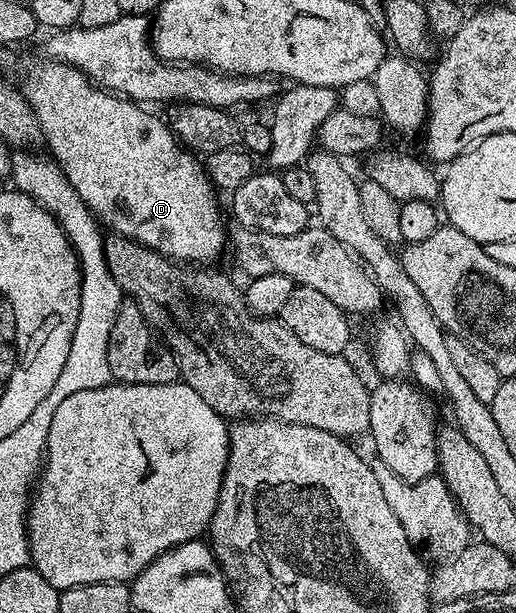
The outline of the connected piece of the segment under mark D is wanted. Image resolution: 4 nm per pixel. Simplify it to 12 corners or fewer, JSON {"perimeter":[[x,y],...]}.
{"perimeter":[[75,66],[22,93],[113,235],[181,264],[226,250],[217,191],[151,109]]}

